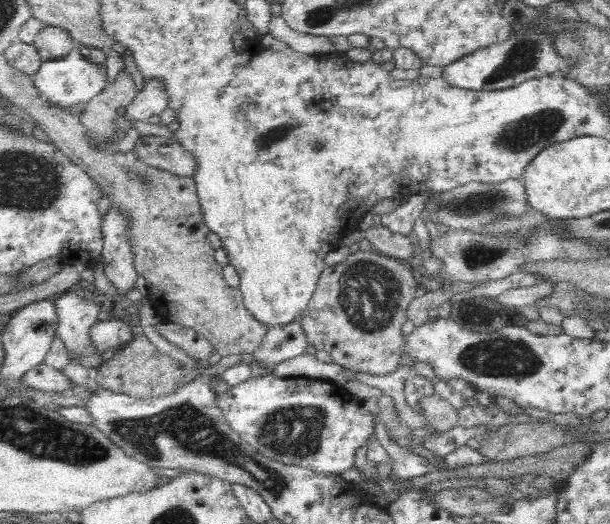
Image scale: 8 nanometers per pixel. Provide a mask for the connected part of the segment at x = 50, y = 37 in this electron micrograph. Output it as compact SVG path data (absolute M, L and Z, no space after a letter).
M45 26L33 45L42 60L49 61L60 59L70 51L79 50L82 44L76 42L70 32L62 27Z

